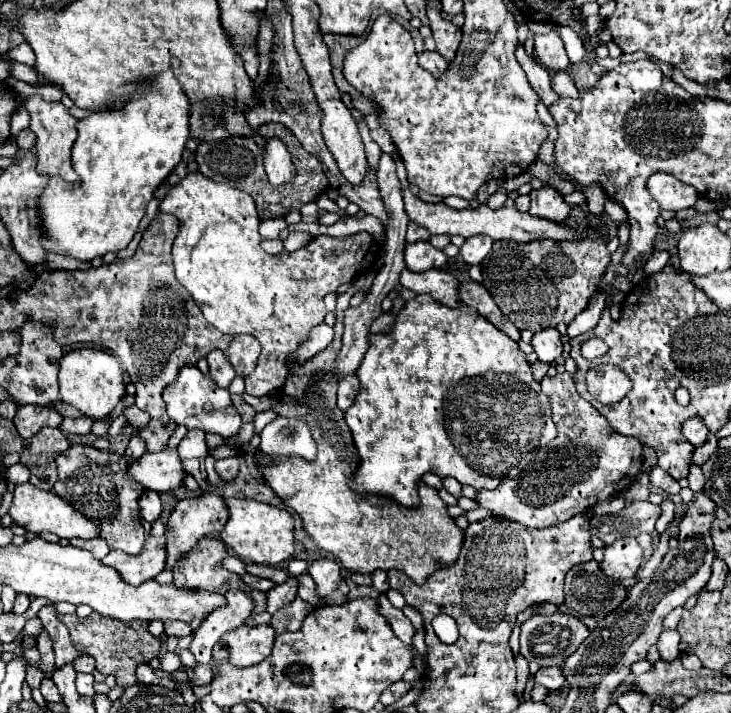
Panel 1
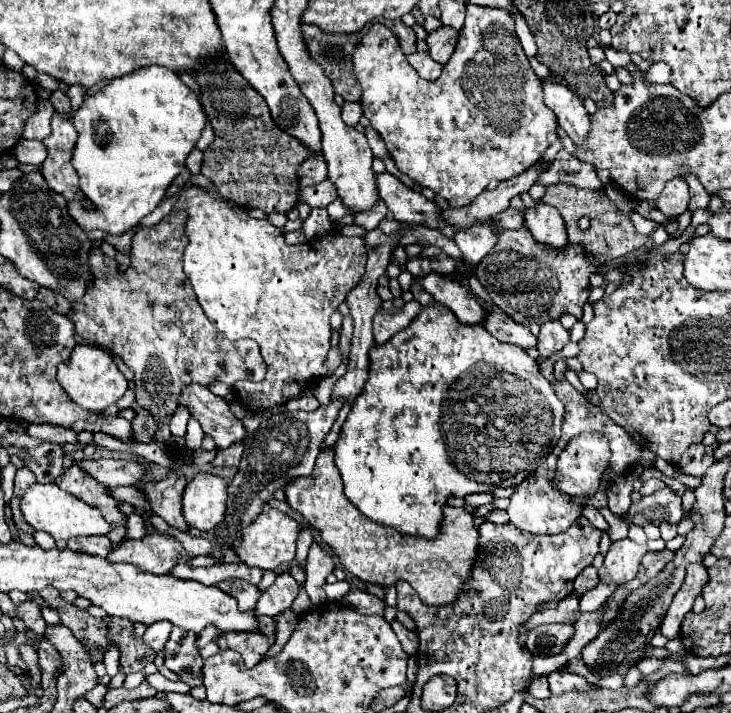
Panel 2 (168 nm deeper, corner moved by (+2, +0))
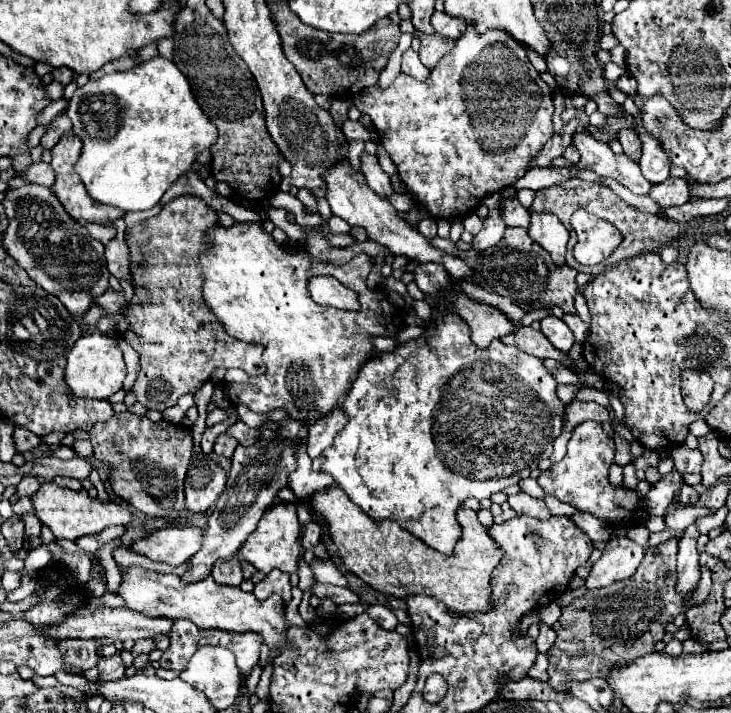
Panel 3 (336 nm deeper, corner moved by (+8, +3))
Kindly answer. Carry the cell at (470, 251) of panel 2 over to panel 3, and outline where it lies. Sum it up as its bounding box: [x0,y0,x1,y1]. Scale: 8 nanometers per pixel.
[472,205,506,251]

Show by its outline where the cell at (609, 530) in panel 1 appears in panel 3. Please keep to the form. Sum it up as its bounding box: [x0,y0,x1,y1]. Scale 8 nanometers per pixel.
[646,469,684,515]

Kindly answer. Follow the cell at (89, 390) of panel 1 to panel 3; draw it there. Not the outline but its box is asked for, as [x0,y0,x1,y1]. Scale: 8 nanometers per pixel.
[66,333,126,399]

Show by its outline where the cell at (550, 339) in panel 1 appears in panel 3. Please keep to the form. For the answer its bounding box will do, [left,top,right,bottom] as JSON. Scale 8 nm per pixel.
[542,315,574,351]

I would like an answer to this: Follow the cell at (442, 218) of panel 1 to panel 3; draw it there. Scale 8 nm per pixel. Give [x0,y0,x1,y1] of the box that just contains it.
[360,151,394,197]

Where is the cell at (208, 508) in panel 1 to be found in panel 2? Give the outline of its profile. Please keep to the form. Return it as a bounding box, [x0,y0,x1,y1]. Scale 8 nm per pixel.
[182,474,226,532]

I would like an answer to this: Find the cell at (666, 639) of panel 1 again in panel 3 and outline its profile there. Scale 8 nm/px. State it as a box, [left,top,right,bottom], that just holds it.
[678,525,700,591]

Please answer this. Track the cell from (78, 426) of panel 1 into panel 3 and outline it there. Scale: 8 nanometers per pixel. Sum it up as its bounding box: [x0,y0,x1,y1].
[12,427,42,453]

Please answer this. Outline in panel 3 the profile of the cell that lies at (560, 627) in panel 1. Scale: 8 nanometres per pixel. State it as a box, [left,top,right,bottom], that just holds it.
[536,625,556,653]

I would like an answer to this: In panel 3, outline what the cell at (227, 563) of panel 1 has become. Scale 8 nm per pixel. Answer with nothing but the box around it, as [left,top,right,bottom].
[112,547,188,577]

